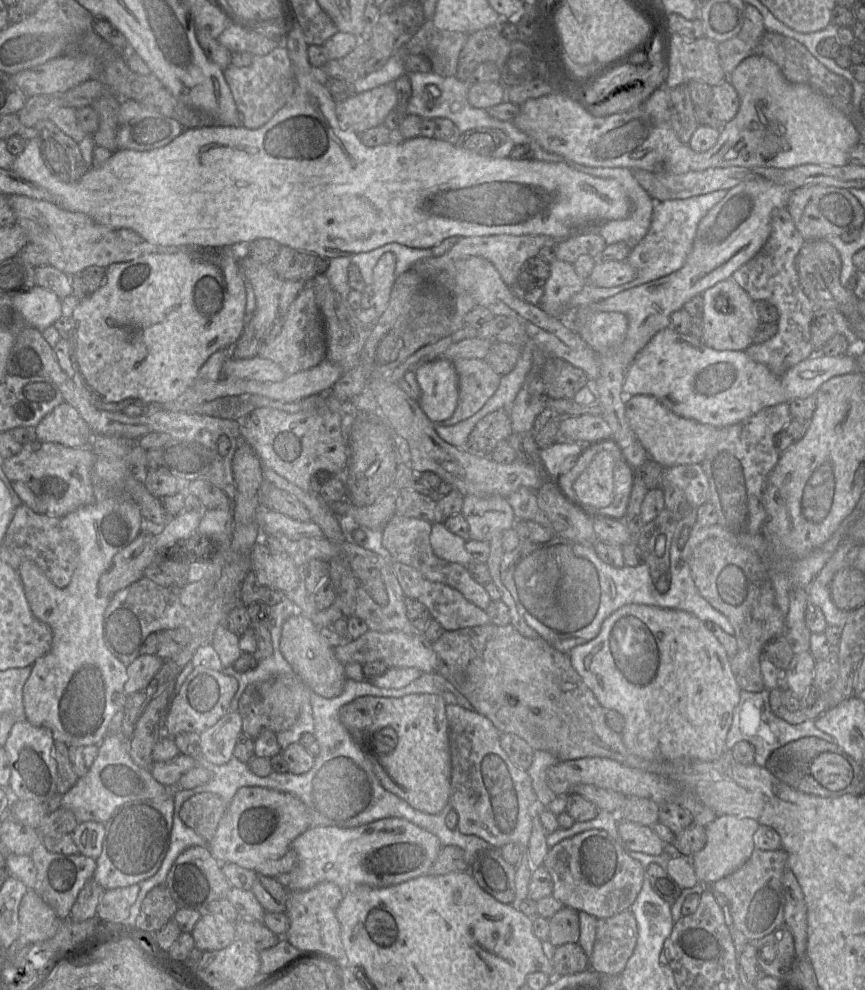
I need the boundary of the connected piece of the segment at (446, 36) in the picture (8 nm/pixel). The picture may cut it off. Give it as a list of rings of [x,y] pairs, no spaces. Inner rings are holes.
[[[428,20],[406,43],[408,53],[423,55],[432,63],[432,70],[443,76],[456,76],[458,59],[468,34],[441,30]]]

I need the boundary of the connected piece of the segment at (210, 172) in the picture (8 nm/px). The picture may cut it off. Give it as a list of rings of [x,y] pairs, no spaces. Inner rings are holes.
[[[295,23],[288,29],[283,41],[289,52],[296,78],[296,89],[290,101],[258,129],[243,126],[207,126],[190,128],[164,147],[150,151],[117,150],[101,166],[92,167],[78,181],[65,183],[50,174],[41,158],[37,138],[32,131],[26,131],[26,146],[15,157],[11,170],[24,180],[47,190],[55,204],[70,212],[83,213],[96,223],[114,230],[127,228],[138,233],[146,242],[161,246],[203,247],[228,249],[235,244],[250,243],[261,238],[277,241],[281,246],[314,253],[322,258],[353,257],[358,253],[369,252],[389,243],[399,243],[411,248],[432,248],[452,236],[491,236],[491,235],[547,235],[556,241],[575,234],[599,233],[601,226],[611,220],[626,218],[631,212],[631,202],[621,184],[613,178],[596,177],[576,170],[565,161],[546,162],[536,159],[490,158],[481,156],[462,145],[451,144],[436,138],[416,137],[401,144],[385,144],[367,147],[358,134],[349,129],[342,129],[337,118],[336,102],[323,83],[314,75],[308,58],[308,43],[300,24]]]

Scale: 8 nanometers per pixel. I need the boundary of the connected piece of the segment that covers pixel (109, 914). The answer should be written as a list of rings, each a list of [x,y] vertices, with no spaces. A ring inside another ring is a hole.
[[[139,884],[105,890],[97,906],[97,916],[101,920],[123,922],[129,916],[130,907],[139,892]]]

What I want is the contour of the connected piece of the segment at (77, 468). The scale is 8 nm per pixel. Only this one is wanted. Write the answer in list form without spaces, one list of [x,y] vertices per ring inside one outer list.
[[[29,441],[21,451],[3,461],[3,471],[21,501],[33,511],[63,517],[80,507],[94,504],[91,481],[94,454],[90,447],[67,447],[56,442]]]

